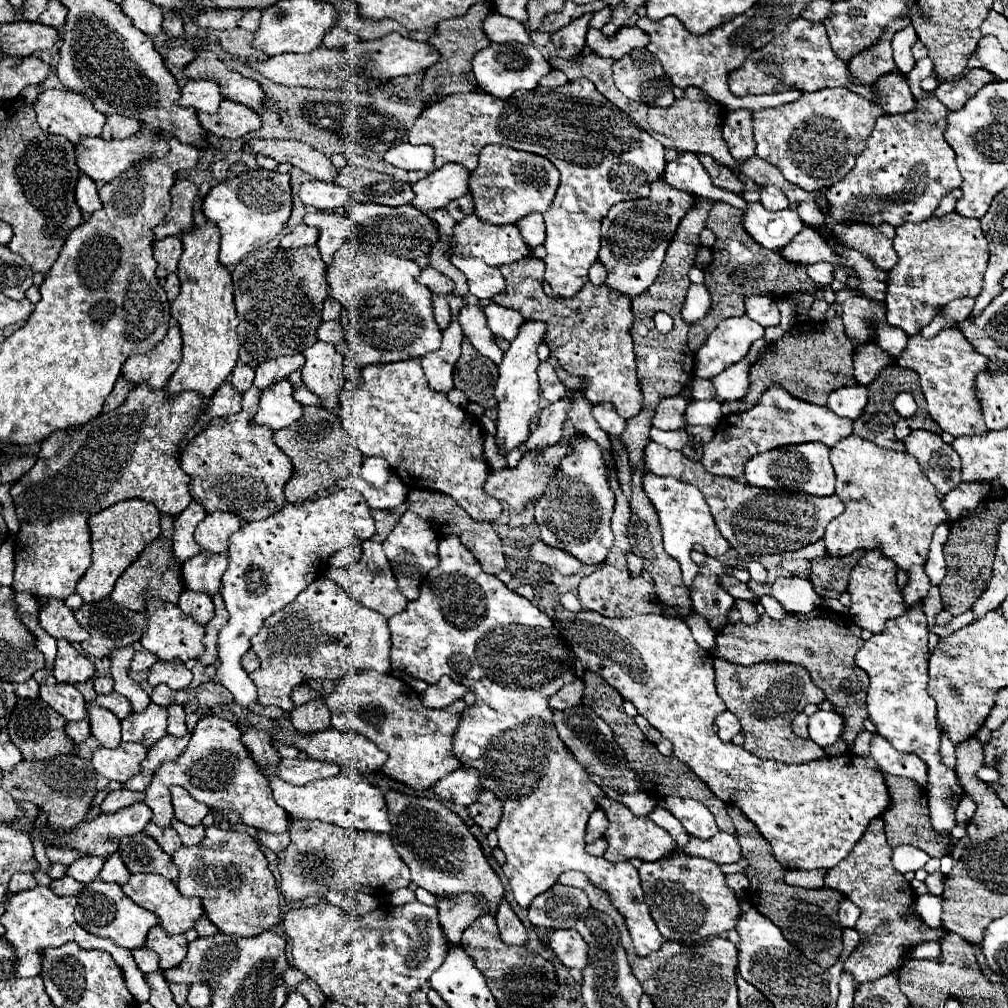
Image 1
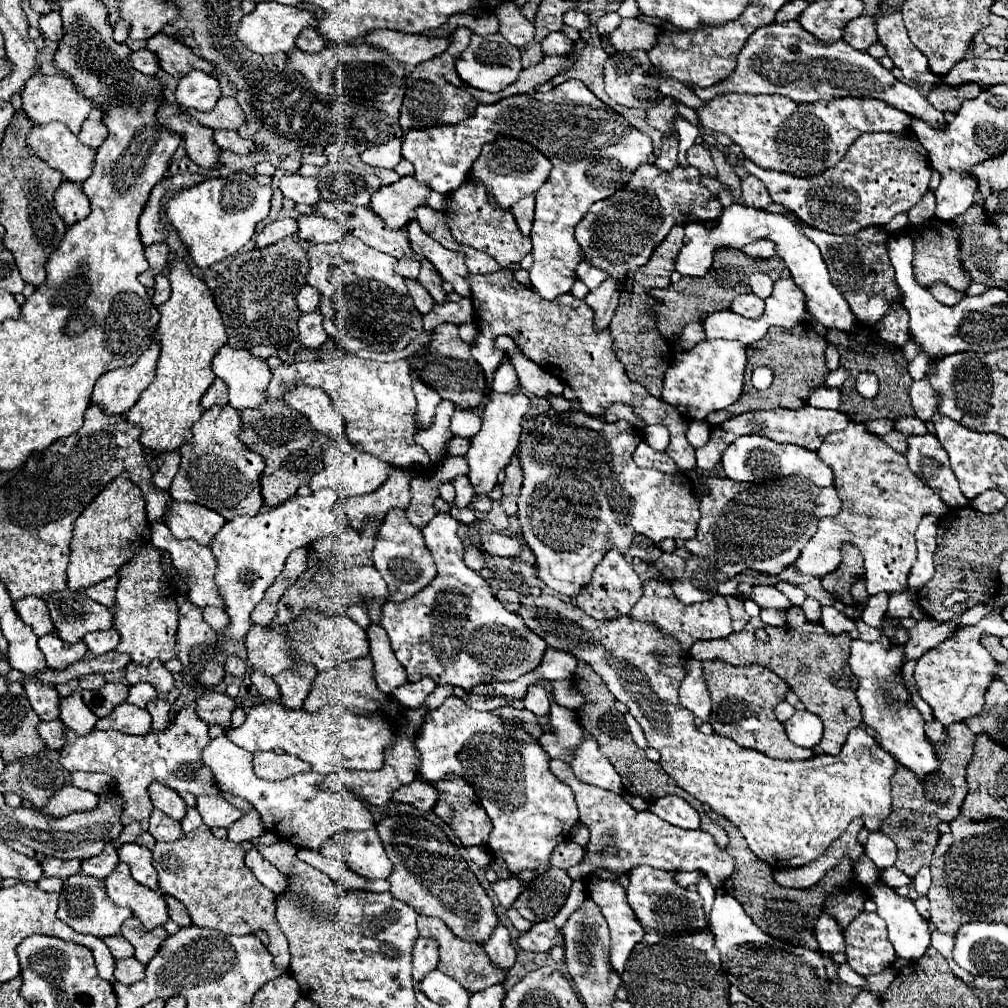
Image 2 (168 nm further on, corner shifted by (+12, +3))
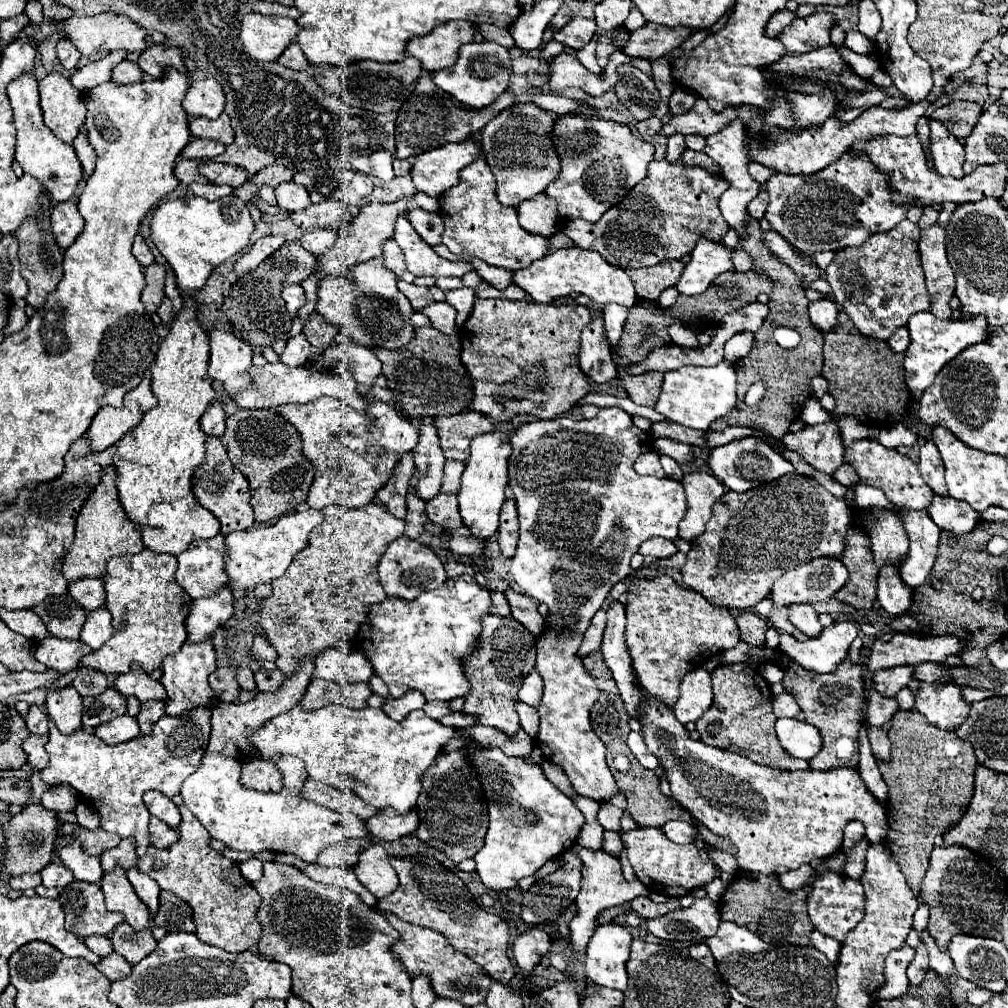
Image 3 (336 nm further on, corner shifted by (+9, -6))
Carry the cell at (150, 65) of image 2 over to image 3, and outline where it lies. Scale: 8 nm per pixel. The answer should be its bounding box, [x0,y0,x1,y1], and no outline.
[111,60,141,84]

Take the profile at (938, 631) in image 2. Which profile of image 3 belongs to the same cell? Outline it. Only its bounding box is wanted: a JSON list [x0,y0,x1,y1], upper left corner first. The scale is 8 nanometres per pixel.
[875,666,913,698]

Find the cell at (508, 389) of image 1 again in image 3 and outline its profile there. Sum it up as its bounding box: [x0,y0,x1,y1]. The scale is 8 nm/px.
[457,432,511,542]

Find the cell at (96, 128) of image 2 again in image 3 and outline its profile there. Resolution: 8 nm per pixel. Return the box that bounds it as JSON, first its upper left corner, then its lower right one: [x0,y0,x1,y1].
[73,130,97,180]

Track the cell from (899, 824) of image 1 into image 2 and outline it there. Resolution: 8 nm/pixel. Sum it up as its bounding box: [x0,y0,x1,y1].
[880,723,976,877]

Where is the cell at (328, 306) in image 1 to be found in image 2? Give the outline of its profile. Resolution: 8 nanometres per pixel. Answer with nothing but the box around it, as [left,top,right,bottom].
[296,285,320,313]

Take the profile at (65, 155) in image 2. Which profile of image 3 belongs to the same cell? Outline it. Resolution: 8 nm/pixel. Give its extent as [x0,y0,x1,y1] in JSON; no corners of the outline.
[7,72,83,202]

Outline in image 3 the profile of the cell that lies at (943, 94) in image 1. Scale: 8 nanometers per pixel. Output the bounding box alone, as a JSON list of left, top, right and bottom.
[931,100,981,138]

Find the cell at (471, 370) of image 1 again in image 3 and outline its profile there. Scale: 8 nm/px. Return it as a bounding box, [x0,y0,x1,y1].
[371,328,473,418]

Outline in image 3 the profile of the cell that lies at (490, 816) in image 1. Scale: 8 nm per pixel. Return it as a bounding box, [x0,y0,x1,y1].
[417,726,533,864]

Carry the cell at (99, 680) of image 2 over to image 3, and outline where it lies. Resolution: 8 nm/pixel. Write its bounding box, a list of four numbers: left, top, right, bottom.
[73,668,107,696]

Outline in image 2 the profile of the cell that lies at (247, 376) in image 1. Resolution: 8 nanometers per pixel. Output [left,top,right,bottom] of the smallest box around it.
[202,379,228,409]

